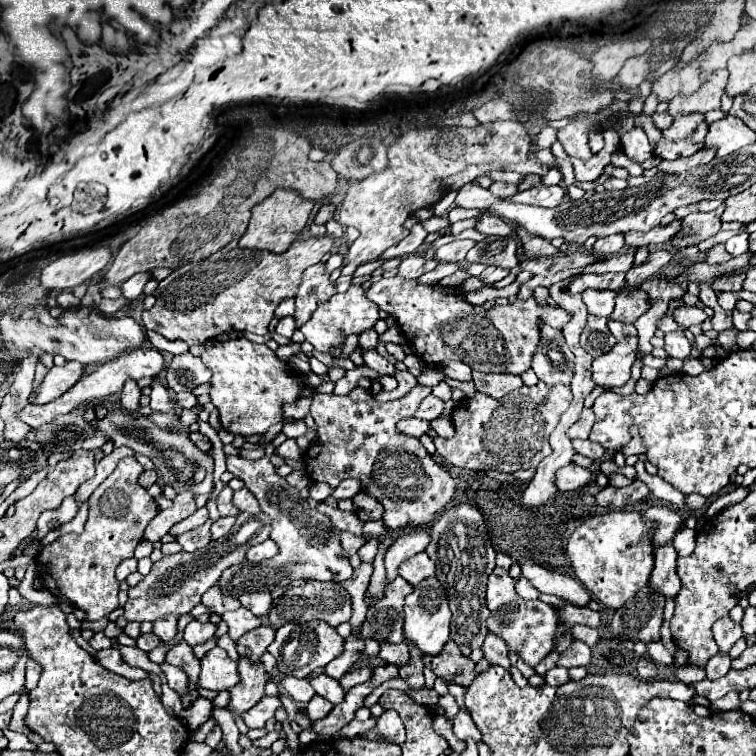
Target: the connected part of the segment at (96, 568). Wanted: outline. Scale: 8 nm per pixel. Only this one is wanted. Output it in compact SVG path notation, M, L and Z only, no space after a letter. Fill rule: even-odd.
M135 457L119 461L115 471L89 497L89 519L81 535L61 535L51 545L43 547L37 557L37 573L57 599L67 601L85 613L85 621L97 621L117 609L119 581L115 569L121 559L133 557L137 543L143 539L145 527L157 515L157 503L139 485L139 475L145 467Z

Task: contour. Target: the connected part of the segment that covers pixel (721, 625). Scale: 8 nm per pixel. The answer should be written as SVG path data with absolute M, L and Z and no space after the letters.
M723 617L713 625L713 635L715 635L715 641L719 645L719 651L729 653L733 643L743 637L743 631L741 631L741 625L733 623L729 617Z

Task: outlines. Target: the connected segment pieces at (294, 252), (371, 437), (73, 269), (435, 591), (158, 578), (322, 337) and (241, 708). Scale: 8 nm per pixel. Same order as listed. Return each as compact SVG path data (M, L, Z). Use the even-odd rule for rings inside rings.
M333 237L297 239L283 255L251 249L221 249L199 263L187 263L175 269L167 279L159 281L155 291L155 305L141 315L146 329L159 333L165 339L187 341L199 345L221 333L269 333L269 321L275 307L285 297L295 297L301 273L309 265L323 259L333 249Z
M417 385L403 399L389 401L389 403L375 401L361 387L355 387L349 395L315 395L311 405L311 417L317 423L317 443L313 443L305 455L307 475L313 481L329 483L332 488L337 487L347 477L359 479L363 491L371 493L371 497L375 497L385 507L383 523L393 533L407 533L407 531L427 527L431 521L435 521L437 513L443 511L443 507L453 499L457 485L453 477L433 461L427 449L421 445L421 441L399 433L395 423L405 417L411 417L419 407L419 403L423 401L423 397L427 397L429 393L431 387Z
M87 249L63 255L47 265L41 273L41 285L47 291L67 291L87 283L113 259L109 249Z
M431 577L421 581L415 591L405 597L405 641L421 649L423 655L437 655L441 653L443 645L449 641L449 621L451 621L451 611L447 605L445 589L441 583Z
M259 513L259 517L255 519L253 525L257 525L255 533L251 539L247 539L245 543L239 543L235 545L233 543L233 535L235 531L231 531L229 535L225 535L223 539L217 539L217 541L211 541L205 549L197 549L197 553L187 553L187 551L181 551L177 555L169 555L169 557L163 557L161 561L153 563L151 567L151 573L143 577L143 581L135 587L129 587L129 601L125 603L125 617L127 621L155 621L167 613L173 613L173 615L183 615L183 613L189 613L199 601L201 601L201 595L213 587L219 579L219 575L231 567L231 565L237 565L245 559L245 553L249 551L249 547L257 545L257 543L263 543L265 539L269 539L269 517L265 513Z
M351 285L345 293L335 293L329 301L321 303L315 311L313 317L299 329L305 339L320 352L329 352L333 357L341 356L341 333L349 335L349 333L361 333L365 329L371 329L375 325L375 321L379 319L377 315L377 305L373 301L369 301L365 297L365 291L361 285Z
M239 659L239 677L241 681L229 689L231 699L227 709L233 715L243 715L247 709L251 709L263 697L263 687L269 679L263 665L253 665L249 659Z

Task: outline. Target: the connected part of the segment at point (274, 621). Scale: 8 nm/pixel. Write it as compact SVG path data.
M307 581L301 587L289 589L285 595L273 599L273 609L269 611L269 621L275 629L279 629L285 623L291 621L313 621L321 619L327 621L331 627L337 627L343 621L349 621L351 617L351 597L339 583L321 583L321 581Z

